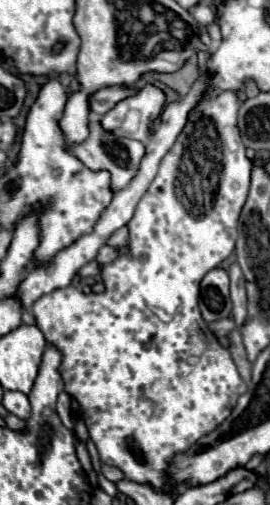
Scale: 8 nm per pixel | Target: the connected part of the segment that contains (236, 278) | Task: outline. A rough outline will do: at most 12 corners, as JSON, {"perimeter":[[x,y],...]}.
{"perimeter":[[239,263],[229,267],[233,319],[237,327],[247,317],[245,279]]}

